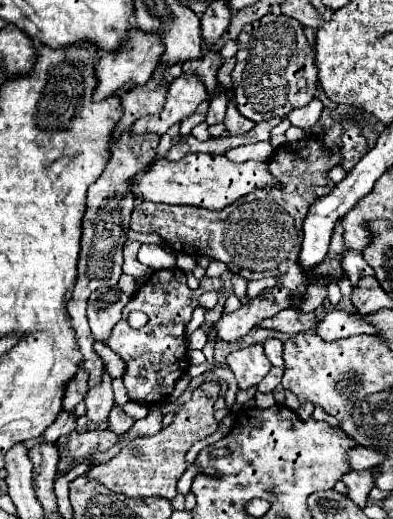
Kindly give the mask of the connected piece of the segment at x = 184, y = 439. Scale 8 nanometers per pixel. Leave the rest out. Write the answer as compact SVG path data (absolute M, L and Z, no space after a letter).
M215 381L199 385L193 391L193 397L175 413L169 427L165 427L153 437L139 437L131 441L127 447L121 449L117 457L107 463L95 465L93 469L89 469L87 475L105 485L107 489L123 493L127 497L163 497L171 501L177 495L175 485L185 473L185 453L195 441L205 439L217 429L217 421L213 417L213 403L217 401L219 391L221 387Z

